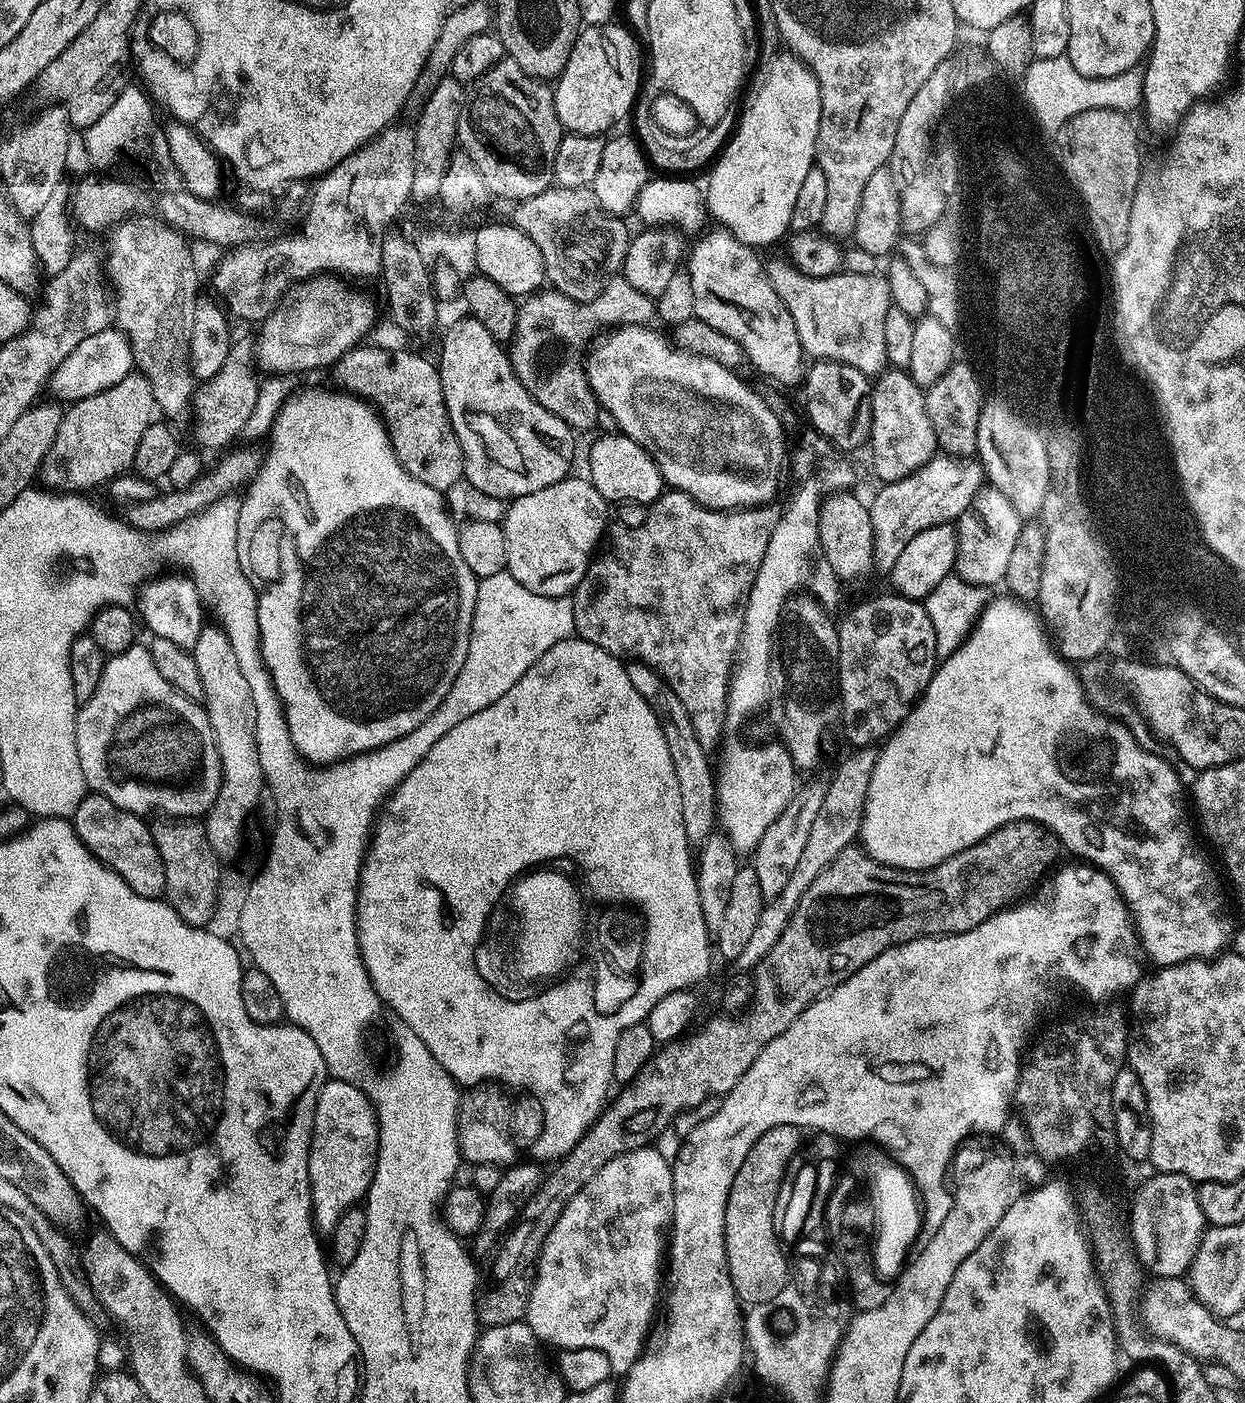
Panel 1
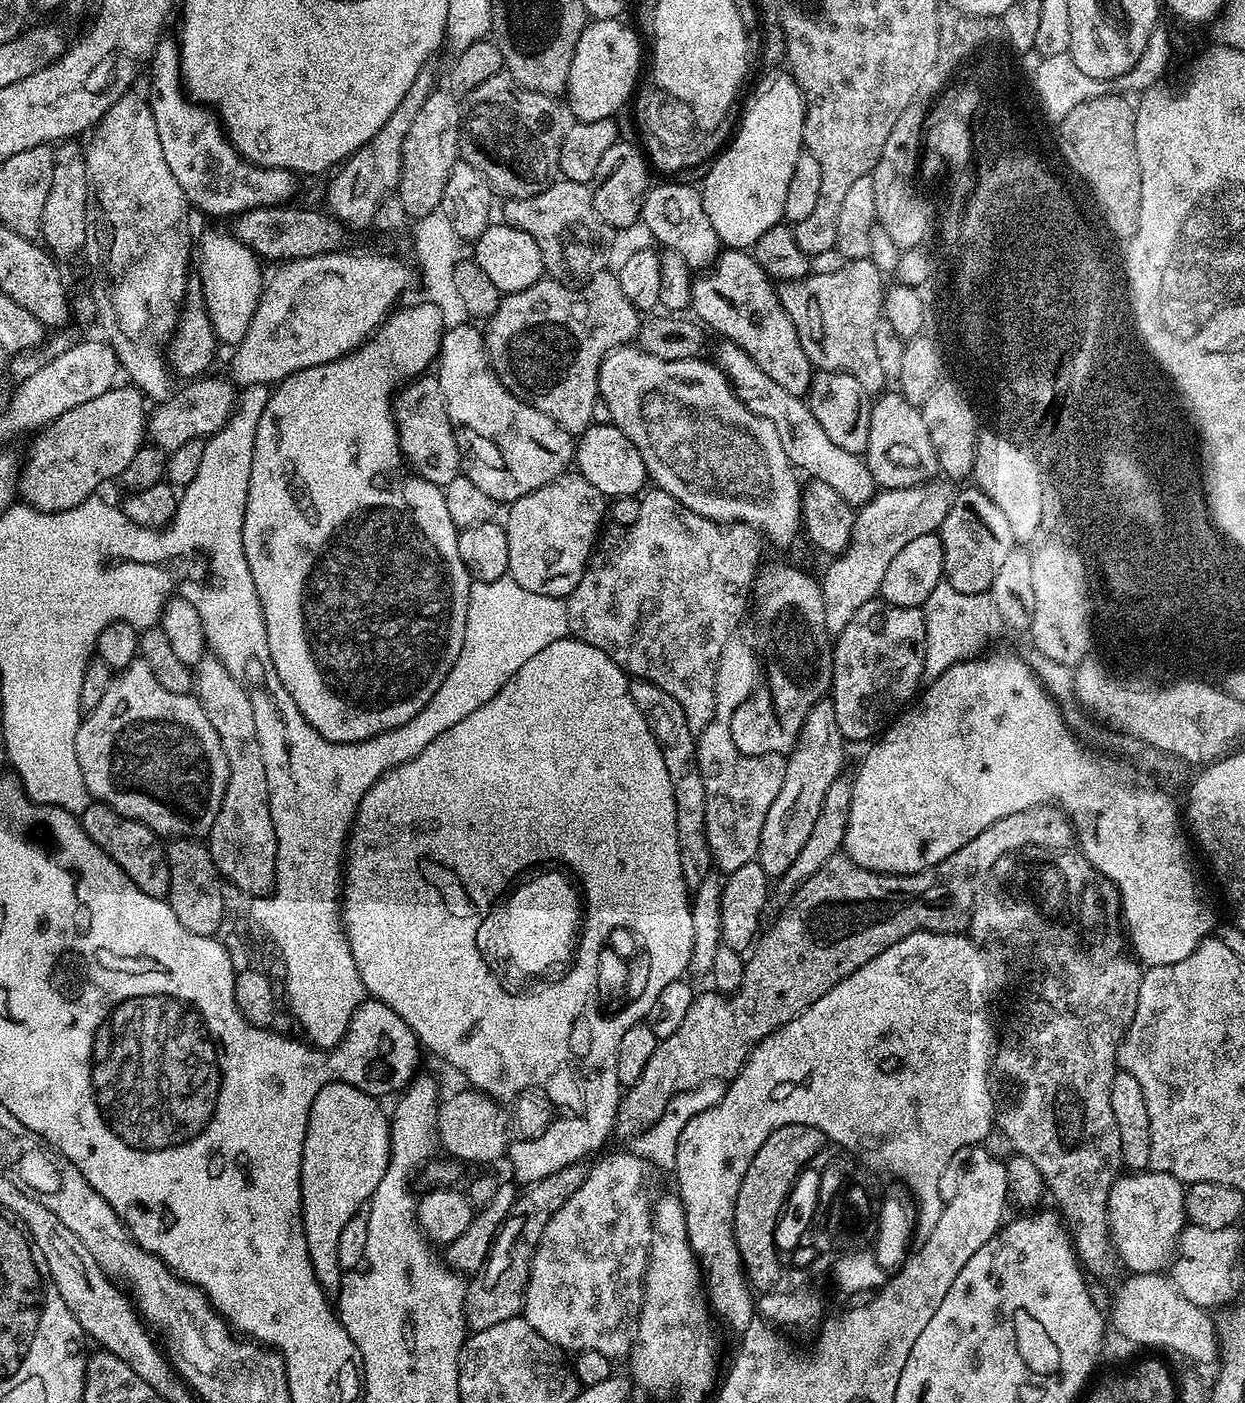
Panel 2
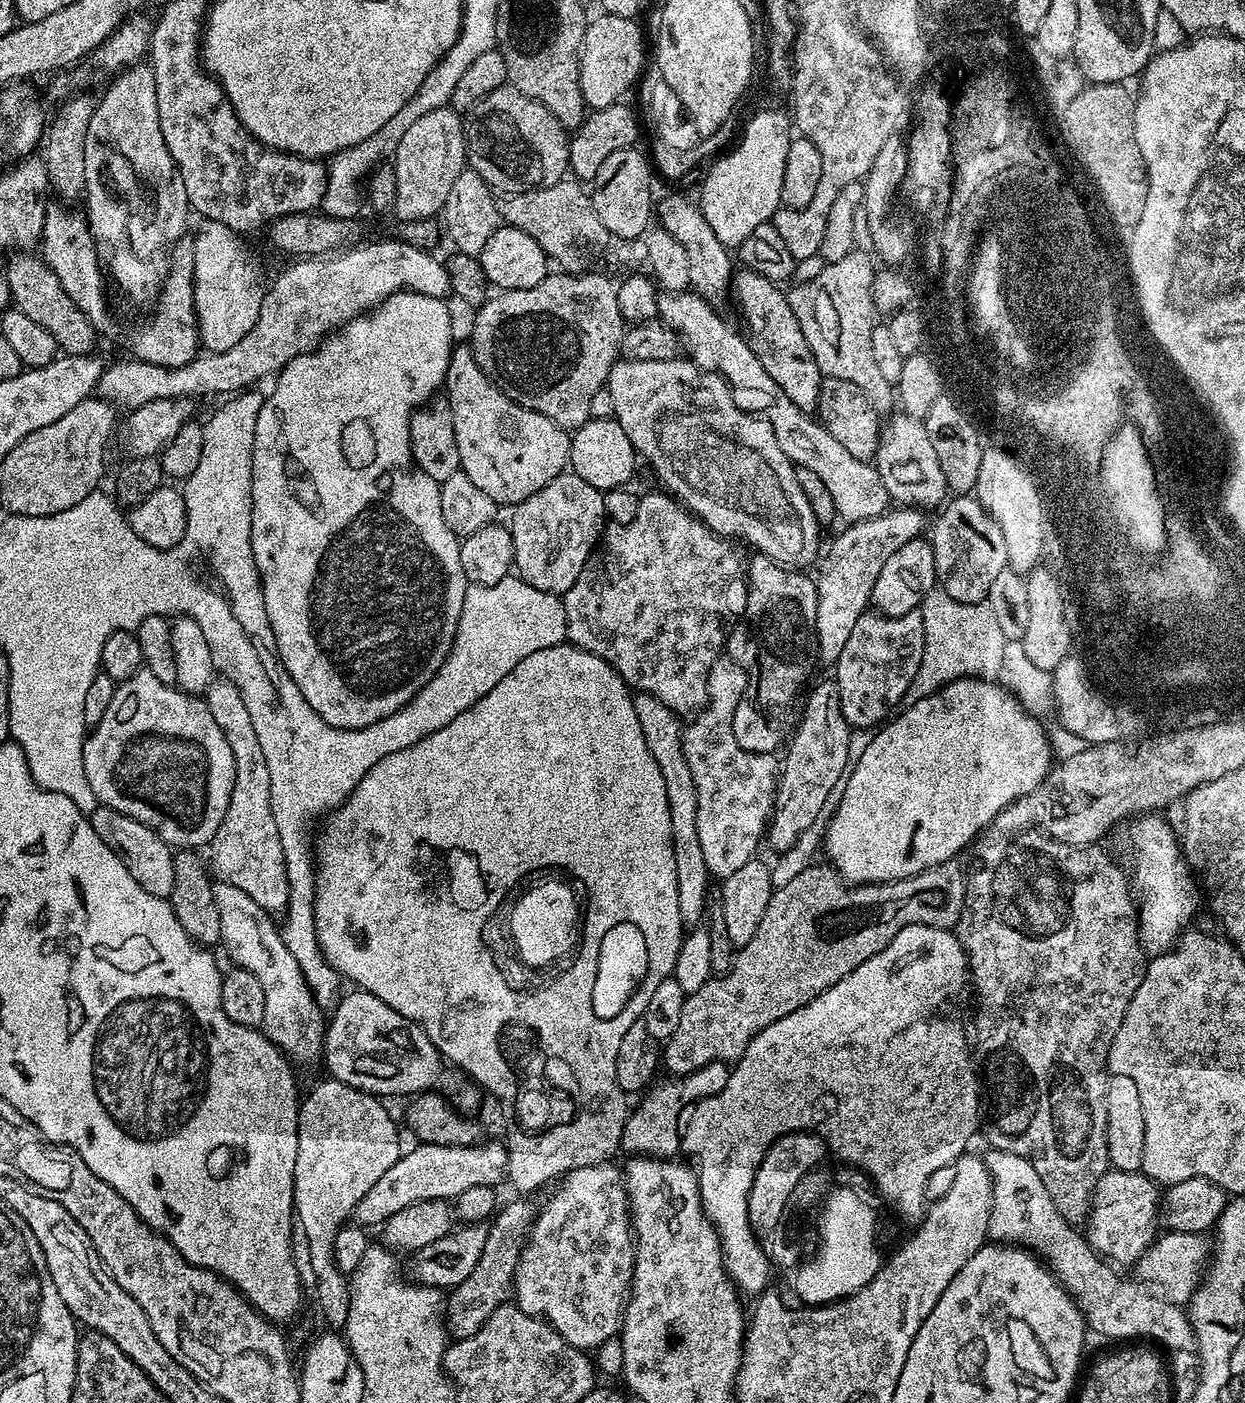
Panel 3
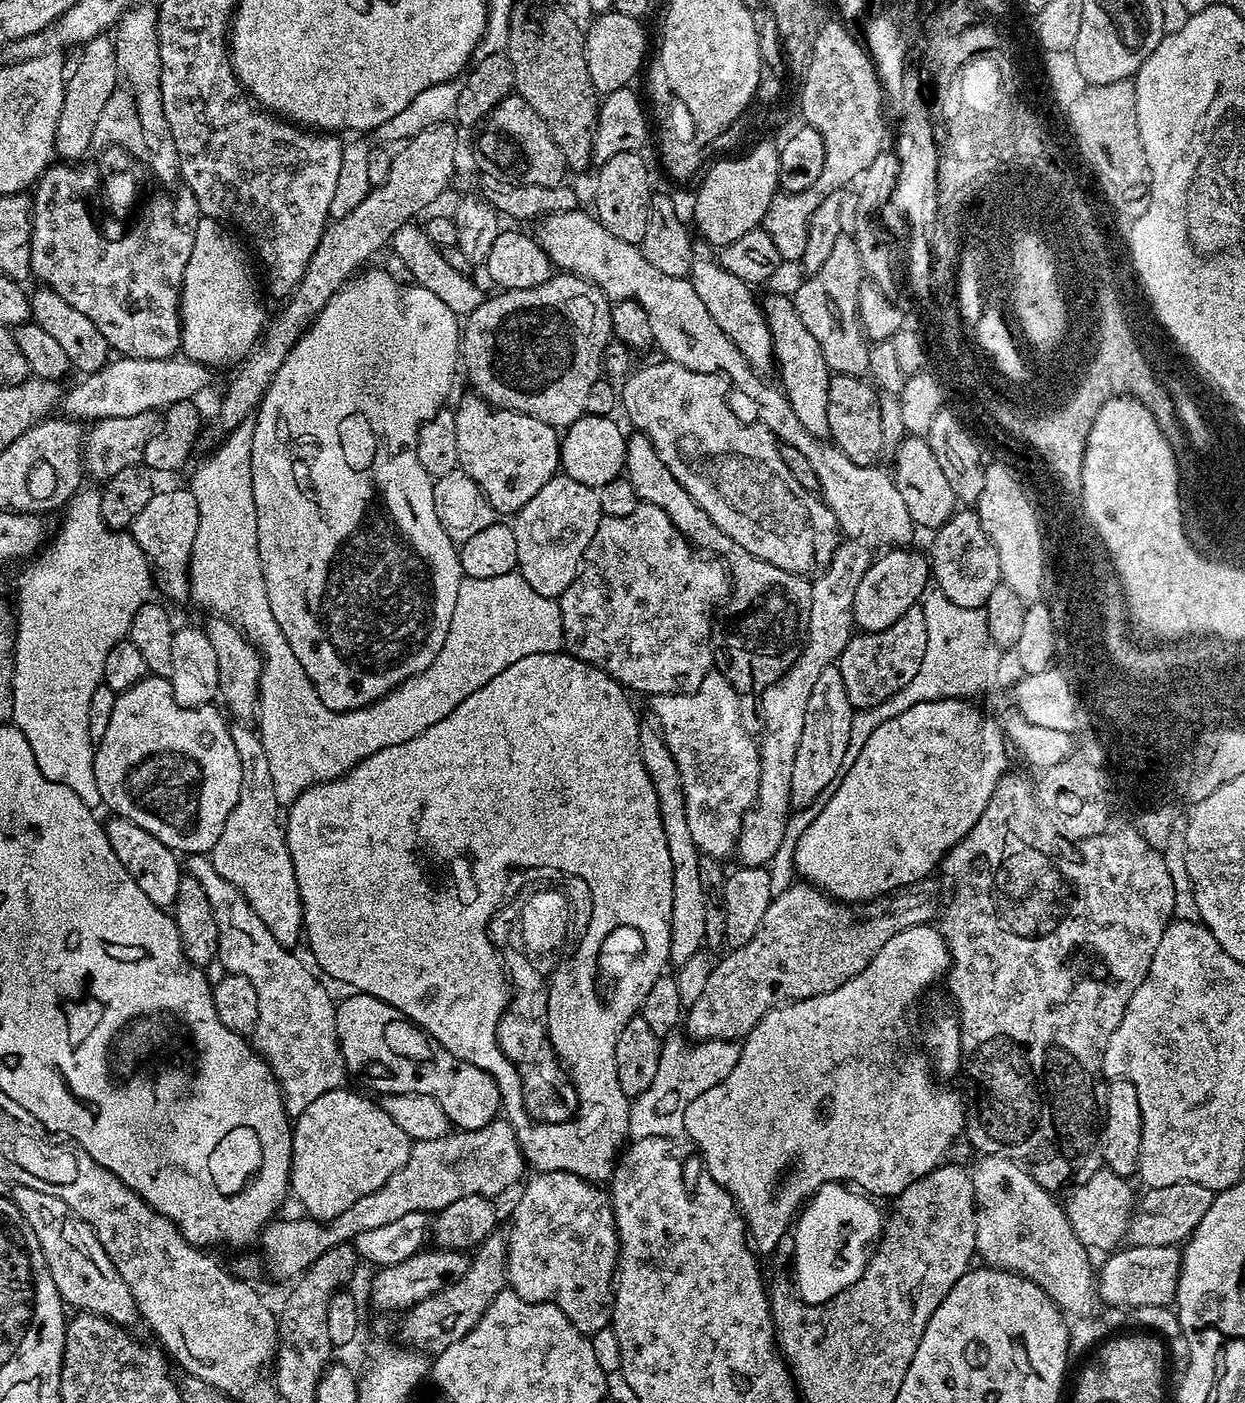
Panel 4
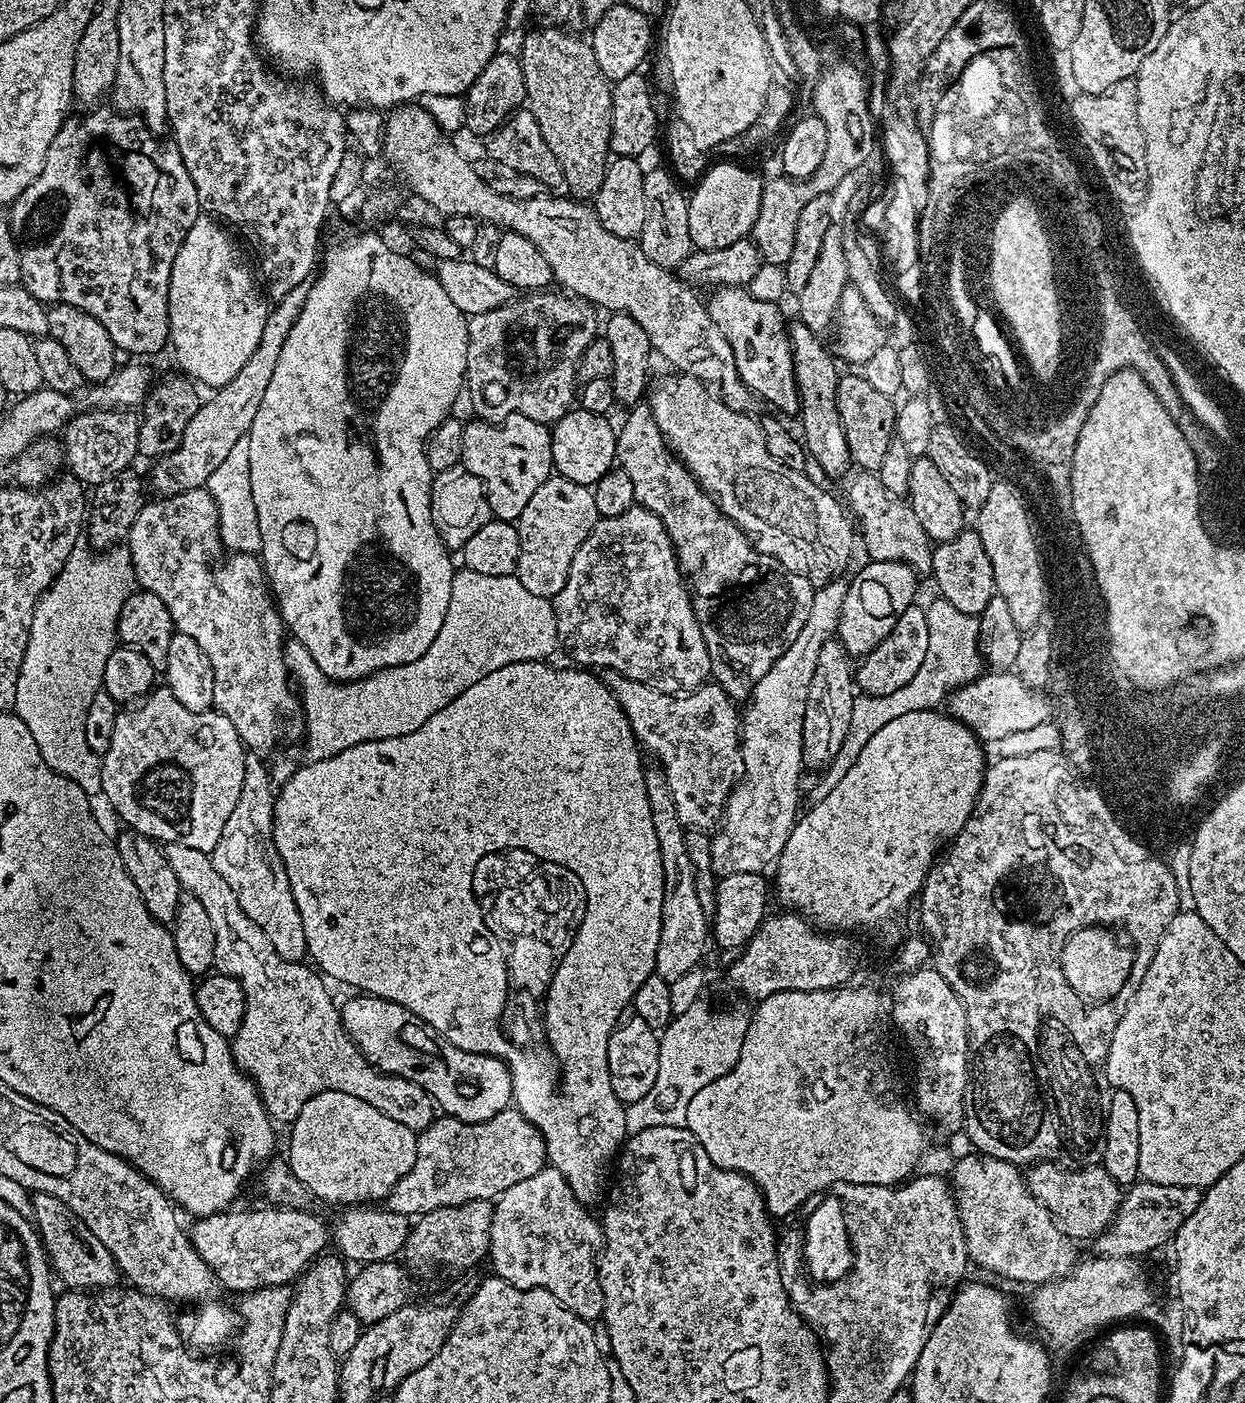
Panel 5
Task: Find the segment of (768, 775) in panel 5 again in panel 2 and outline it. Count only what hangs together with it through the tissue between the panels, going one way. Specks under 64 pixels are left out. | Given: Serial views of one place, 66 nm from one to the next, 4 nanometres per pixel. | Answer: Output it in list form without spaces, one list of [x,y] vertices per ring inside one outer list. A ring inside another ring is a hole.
[[[936,478],[927,484],[910,486],[909,488],[885,488],[856,512],[856,521],[852,527],[852,537],[843,552],[820,580],[822,590],[822,606],[826,610],[826,622],[829,633],[838,634],[846,630],[850,618],[866,602],[880,596],[882,578],[886,578],[886,570],[894,557],[902,551],[914,538],[922,538],[922,534],[936,532],[946,518],[952,505],[954,488],[947,479]]]

